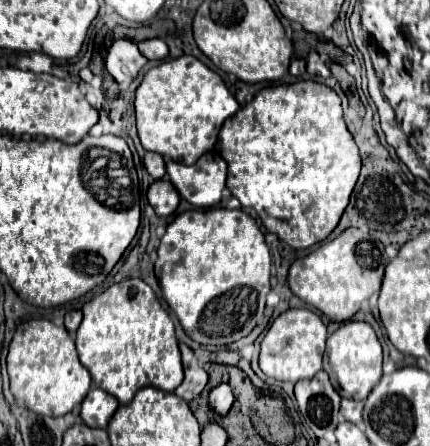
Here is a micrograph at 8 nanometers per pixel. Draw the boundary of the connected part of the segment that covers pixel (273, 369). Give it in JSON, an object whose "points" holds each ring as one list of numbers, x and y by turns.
{"points":[[291,308,279,314,273,324,269,326,259,352,259,366,263,374,285,380,285,382,299,382,303,378,311,378,321,370,321,358,325,350,327,328,321,322,321,316,309,308]]}

